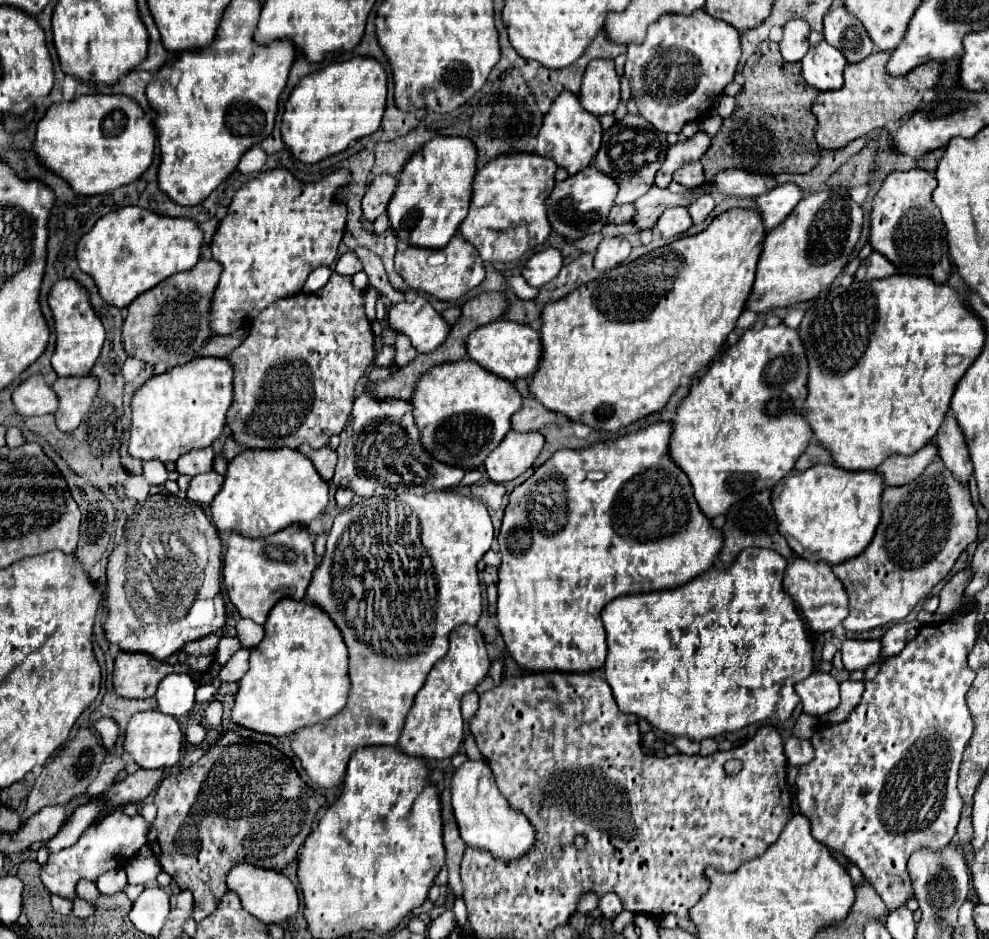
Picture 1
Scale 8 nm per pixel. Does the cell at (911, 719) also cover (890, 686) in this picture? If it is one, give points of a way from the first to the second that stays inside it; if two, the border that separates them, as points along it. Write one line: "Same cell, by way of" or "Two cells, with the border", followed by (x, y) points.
Same cell, by way of (908, 714)

